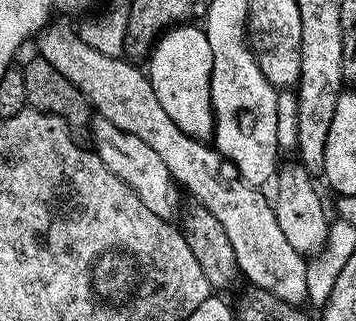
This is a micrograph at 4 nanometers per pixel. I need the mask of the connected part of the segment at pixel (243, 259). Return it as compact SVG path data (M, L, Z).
M59 21L44 28L38 36L40 42L39 58L50 61L66 81L73 83L86 98L97 116L110 125L116 125L126 133L133 134L154 149L163 164L172 175L173 181L185 192L193 195L195 202L212 211L214 217L222 223L226 236L234 249L239 274L249 284L260 286L274 293L282 301L303 304L307 300L306 273L309 260L286 241L282 225L278 225L273 204L263 194L263 190L239 185L229 191L212 191L224 183L225 160L215 146L190 137L170 121L166 109L158 102L158 93L154 93L147 74L140 71L135 62L127 58L106 56L91 48L80 36L75 26L67 27Z

